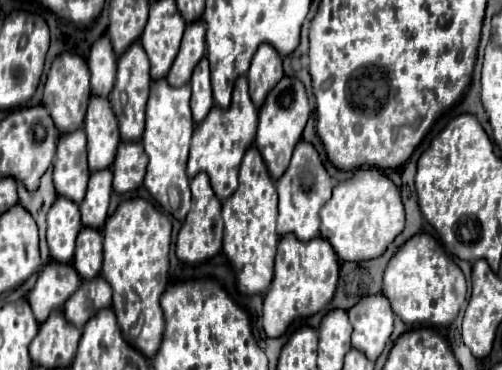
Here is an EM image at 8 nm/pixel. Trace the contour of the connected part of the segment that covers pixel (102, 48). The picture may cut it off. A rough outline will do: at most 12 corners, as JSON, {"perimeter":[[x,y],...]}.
{"perimeter":[[101,36],[87,58],[91,90],[107,98],[113,90],[117,56]]}

